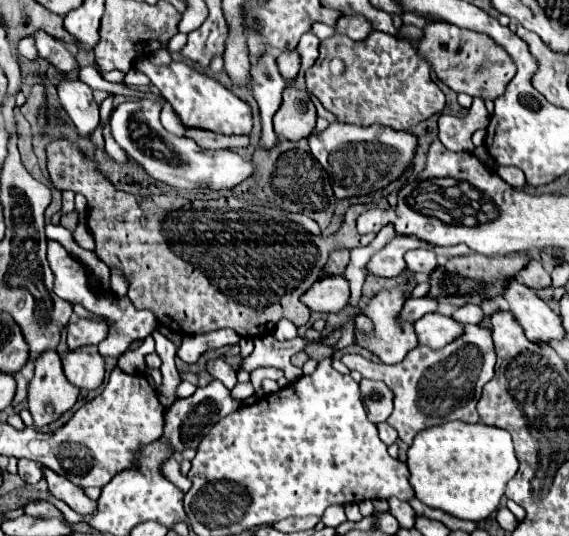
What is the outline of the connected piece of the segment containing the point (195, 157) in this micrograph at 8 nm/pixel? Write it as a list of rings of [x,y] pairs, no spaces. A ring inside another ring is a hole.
[[[142,99],[134,103],[122,103],[110,117],[110,127],[116,143],[140,163],[150,177],[176,189],[234,189],[248,177],[256,175],[256,165],[244,161],[238,153],[228,149],[202,151],[192,139],[176,137],[160,125],[162,101]]]

